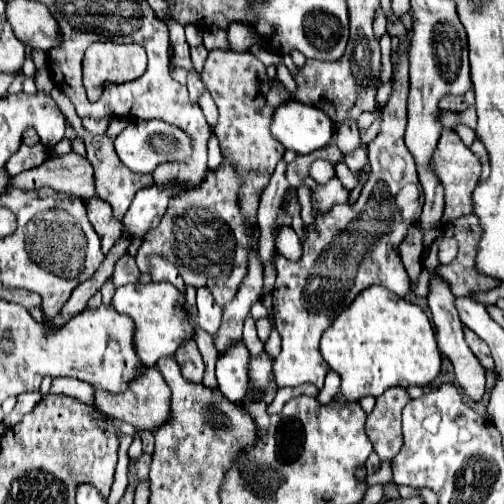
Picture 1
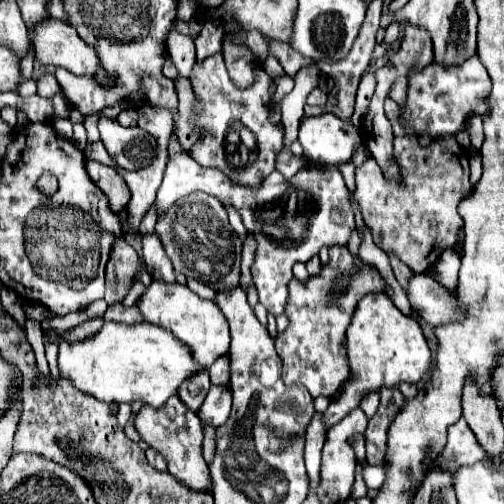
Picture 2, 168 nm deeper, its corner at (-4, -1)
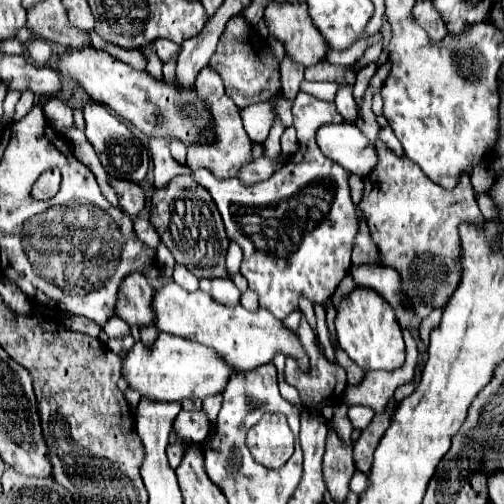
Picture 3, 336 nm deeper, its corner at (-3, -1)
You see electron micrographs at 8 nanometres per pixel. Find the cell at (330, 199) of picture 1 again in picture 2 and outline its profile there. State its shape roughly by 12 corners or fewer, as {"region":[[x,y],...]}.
{"region":[[186,152],[168,160],[158,210],[198,190],[256,238],[260,302],[284,312],[296,262],[356,228],[338,166],[272,172],[258,190]]}

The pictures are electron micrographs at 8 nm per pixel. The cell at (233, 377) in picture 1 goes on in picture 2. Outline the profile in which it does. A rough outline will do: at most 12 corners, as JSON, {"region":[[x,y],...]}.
{"region":[[212,386],[196,414],[218,428],[228,420],[232,392]]}

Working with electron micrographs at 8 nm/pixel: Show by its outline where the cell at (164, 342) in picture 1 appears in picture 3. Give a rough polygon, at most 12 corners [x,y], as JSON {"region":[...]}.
{"region":[[175,282],[153,296],[155,326],[213,348],[235,370],[293,356],[295,332],[267,310],[219,306]]}

